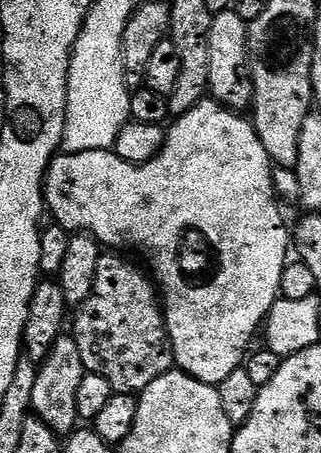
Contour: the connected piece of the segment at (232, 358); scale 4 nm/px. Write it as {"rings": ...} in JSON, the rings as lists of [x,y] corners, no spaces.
{"rings":[[[207,97],[199,105],[195,105],[195,109],[176,116],[172,120],[163,149],[154,159],[146,163],[123,161],[123,157],[119,157],[112,149],[54,155],[45,174],[45,205],[48,214],[53,216],[54,224],[64,227],[70,233],[94,235],[98,243],[105,249],[130,247],[133,251],[141,251],[142,257],[149,262],[150,268],[148,267],[148,270],[163,296],[165,324],[167,325],[167,333],[171,337],[174,364],[185,374],[204,383],[216,385],[223,381],[223,377],[231,377],[231,373],[235,373],[235,369],[244,364],[253,334],[256,331],[258,334],[262,330],[269,310],[275,305],[281,293],[281,278],[287,262],[285,254],[288,251],[290,254],[291,251],[291,231],[290,228],[289,231],[285,228],[285,219],[281,216],[280,205],[282,206],[282,204],[279,202],[277,189],[273,186],[274,170],[275,164],[269,158],[267,149],[263,149],[263,141],[259,141],[252,122],[244,114],[223,107],[216,99]]]}

